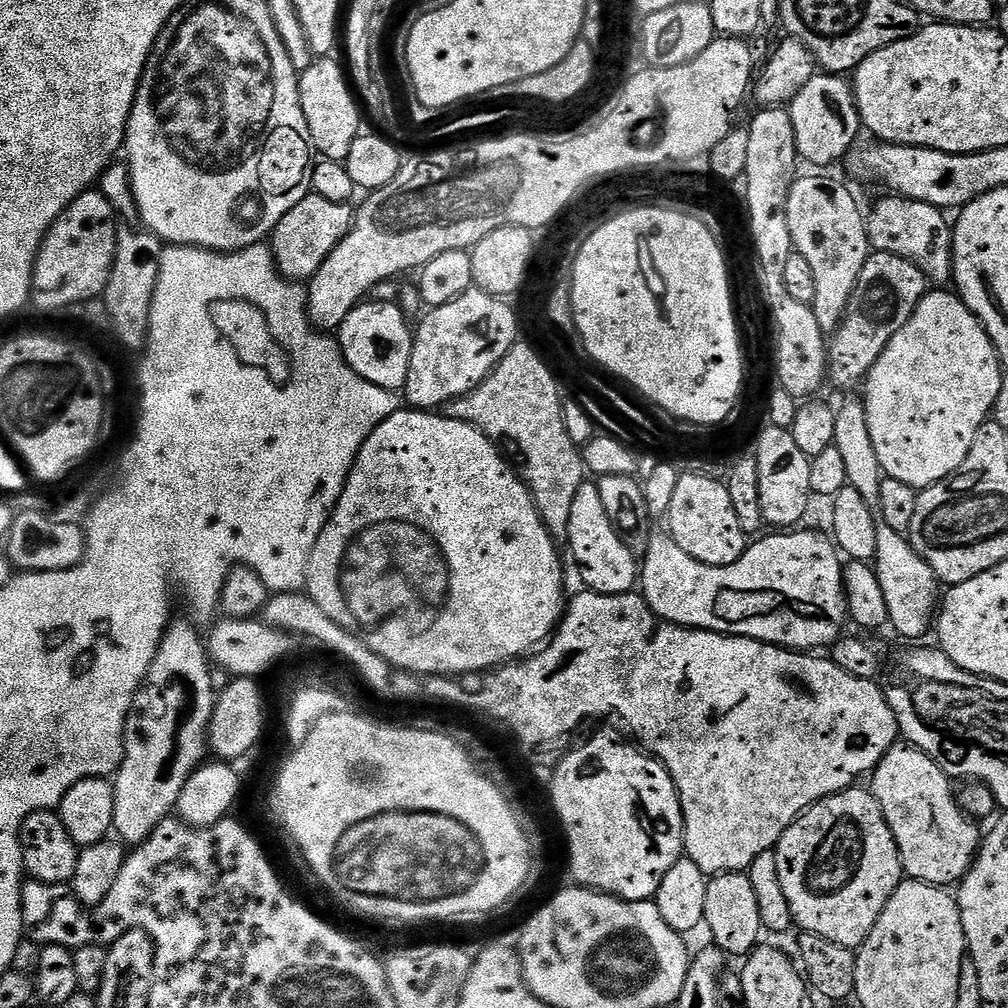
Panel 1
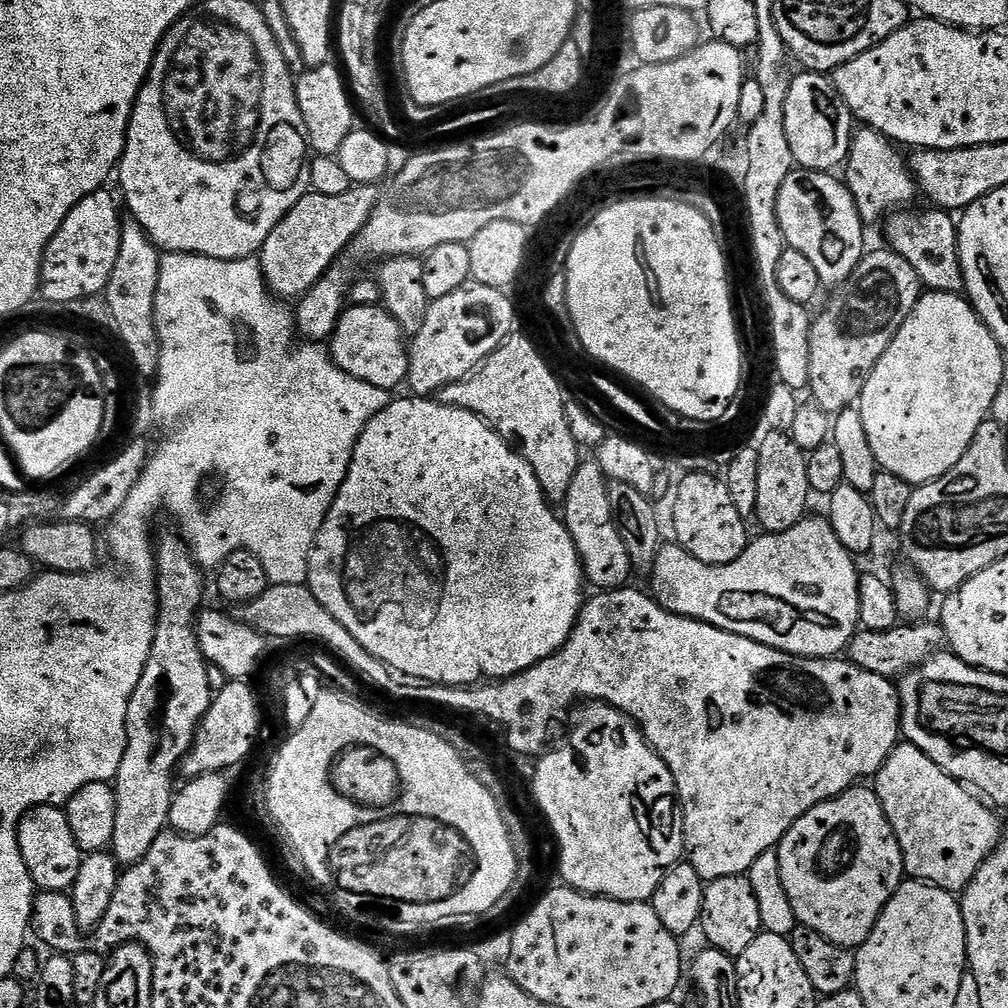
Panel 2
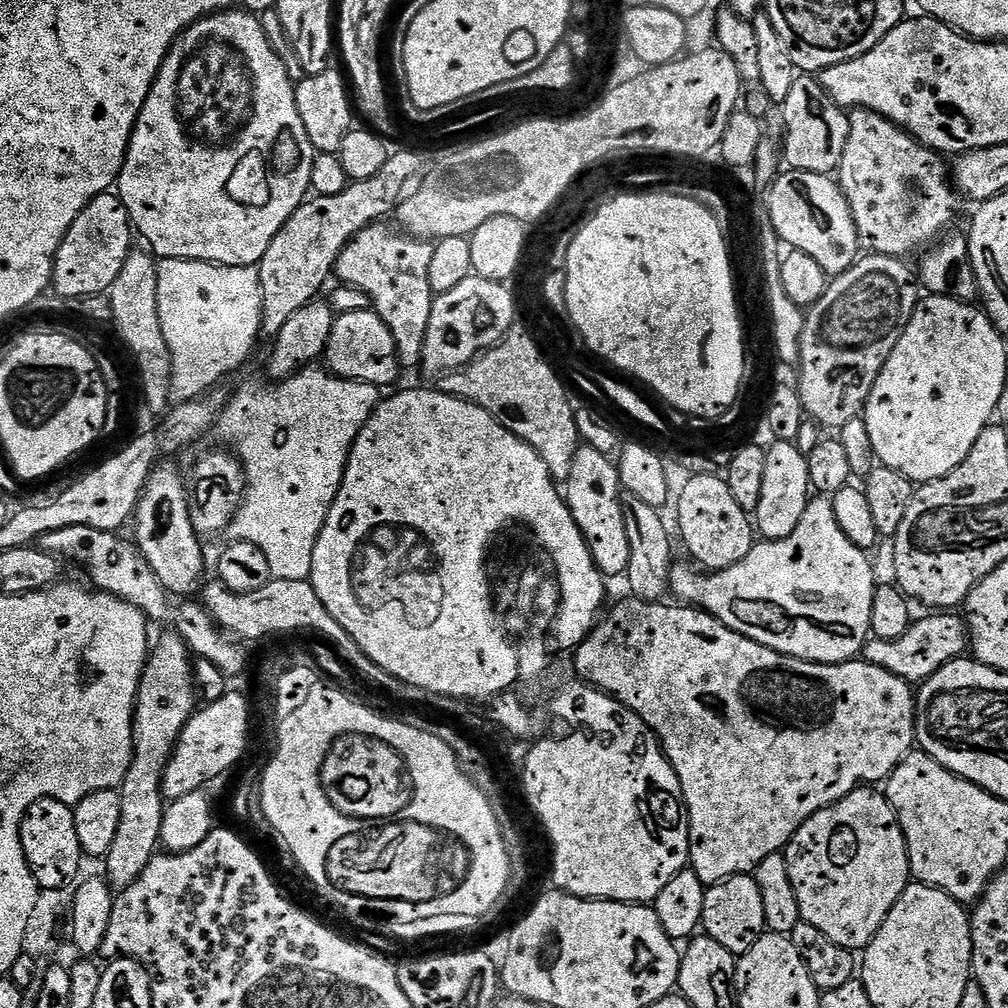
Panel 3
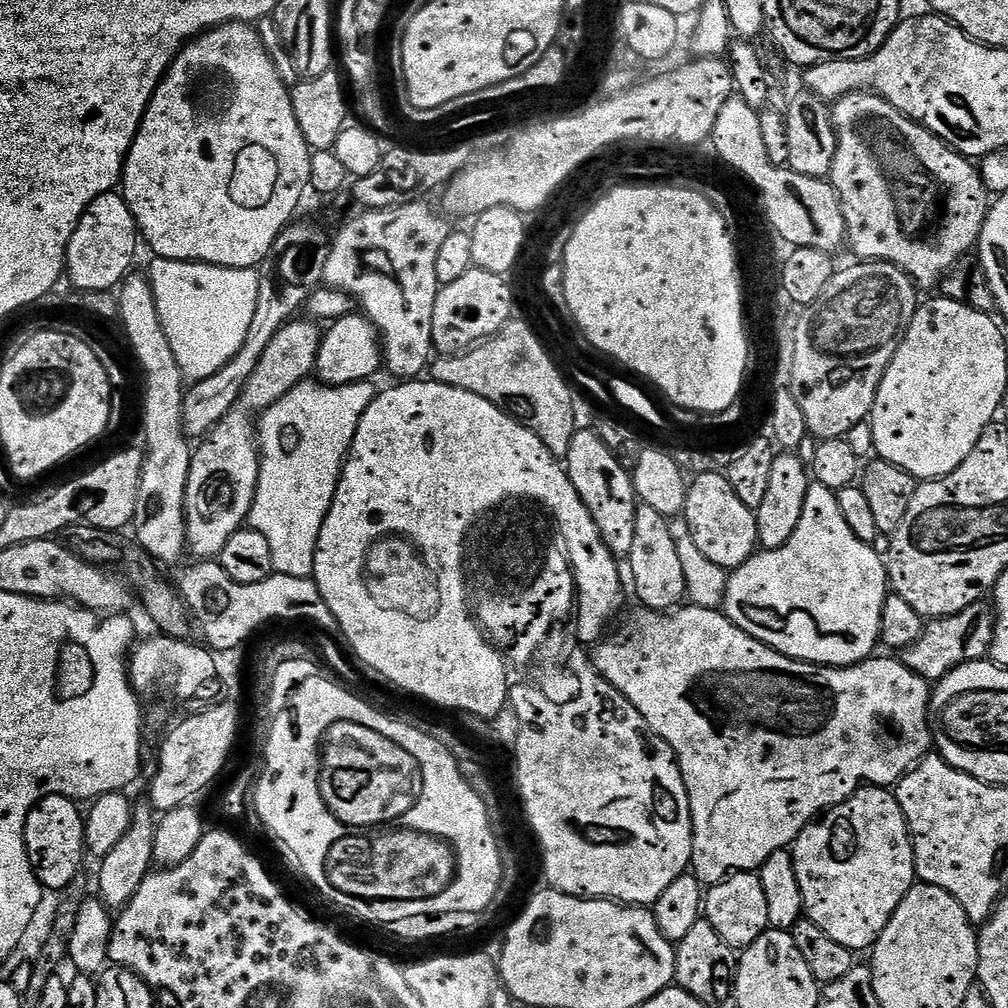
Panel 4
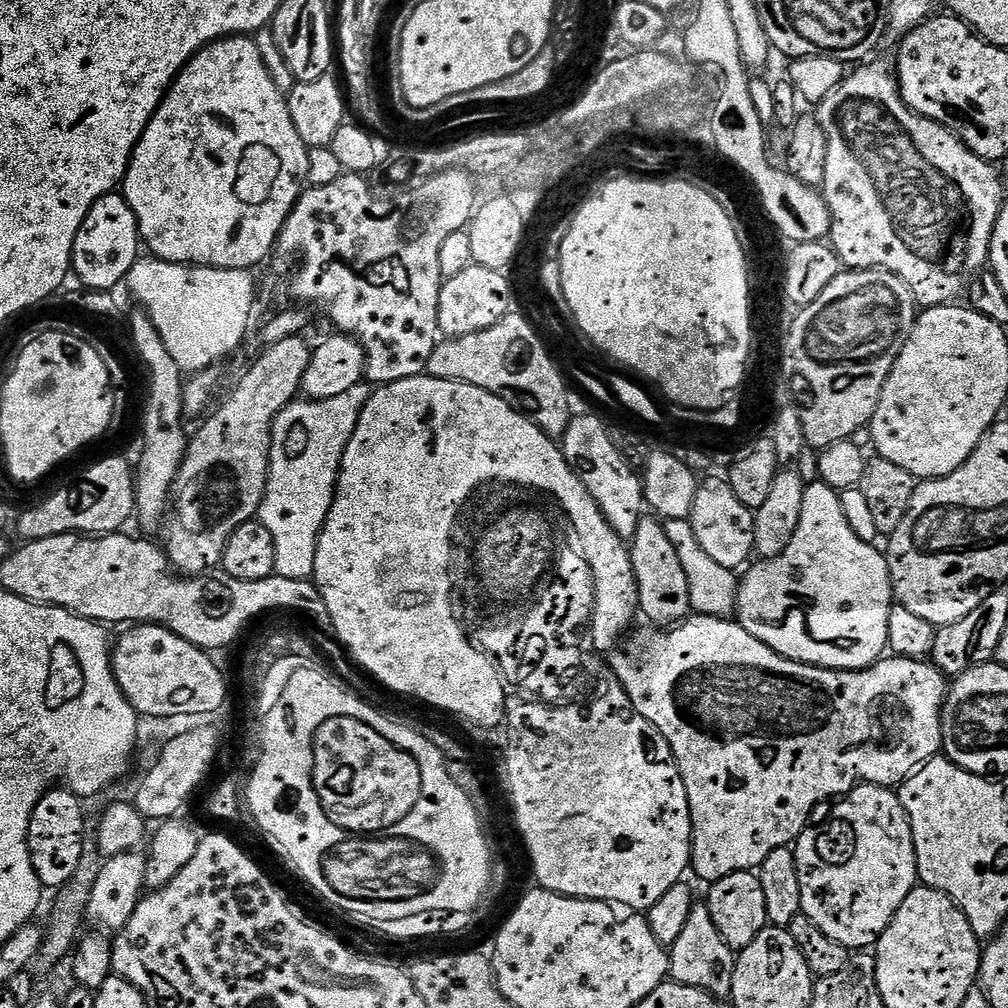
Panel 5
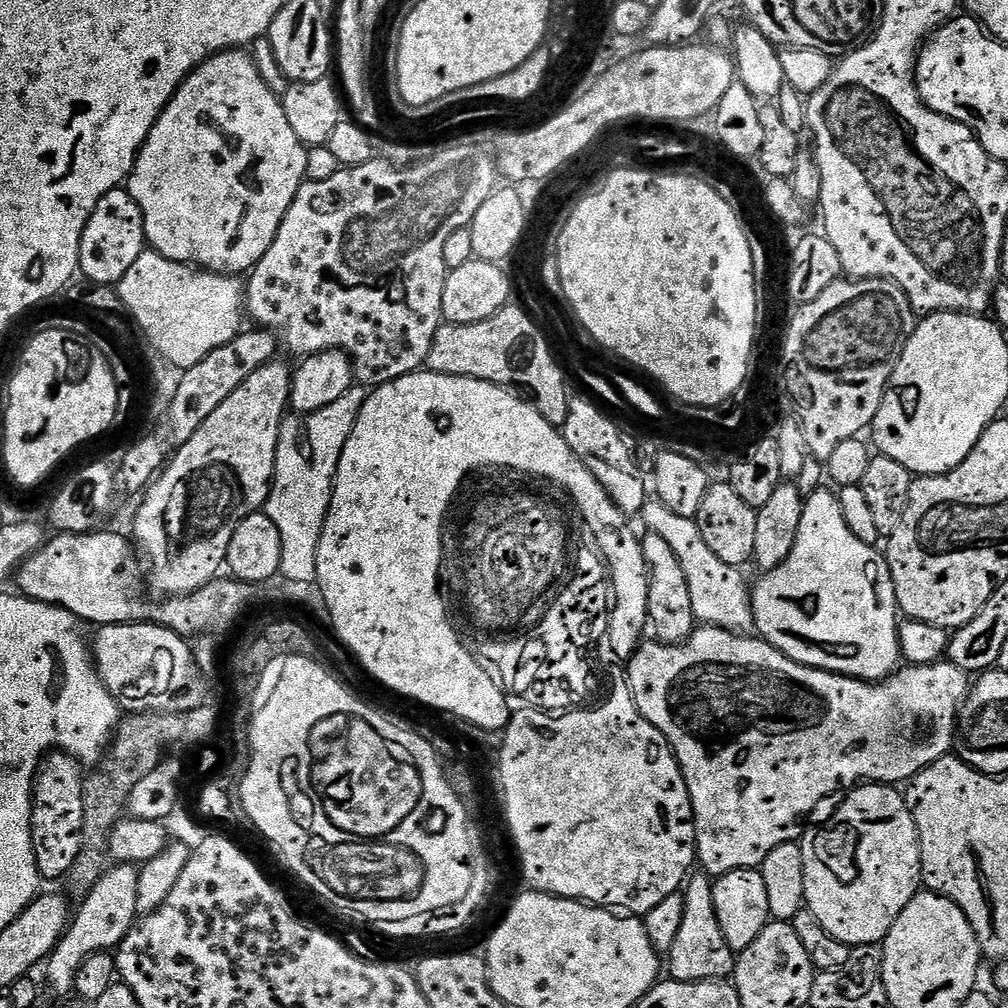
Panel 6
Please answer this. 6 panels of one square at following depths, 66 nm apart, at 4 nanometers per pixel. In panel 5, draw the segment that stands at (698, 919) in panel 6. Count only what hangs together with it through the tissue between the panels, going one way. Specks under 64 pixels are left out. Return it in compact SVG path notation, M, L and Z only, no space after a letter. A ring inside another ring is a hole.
M697 902L690 914L686 927L682 930L678 942L670 946L668 953L668 970L671 979L682 986L690 986L710 994L721 1002L727 1001L734 986L734 966L737 953L718 934L718 926L714 926L714 918L710 918L707 903Z

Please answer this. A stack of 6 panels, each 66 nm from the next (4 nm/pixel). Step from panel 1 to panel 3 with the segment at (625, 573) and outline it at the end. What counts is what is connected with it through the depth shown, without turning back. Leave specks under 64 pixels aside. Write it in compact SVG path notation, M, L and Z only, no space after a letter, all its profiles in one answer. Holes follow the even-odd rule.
M581 446L576 451L574 466L570 466L566 487L568 509L574 522L578 522L578 530L582 530L596 565L605 577L623 577L630 562L630 538L626 538L624 508L620 505L620 470L613 457L598 454L598 450Z

